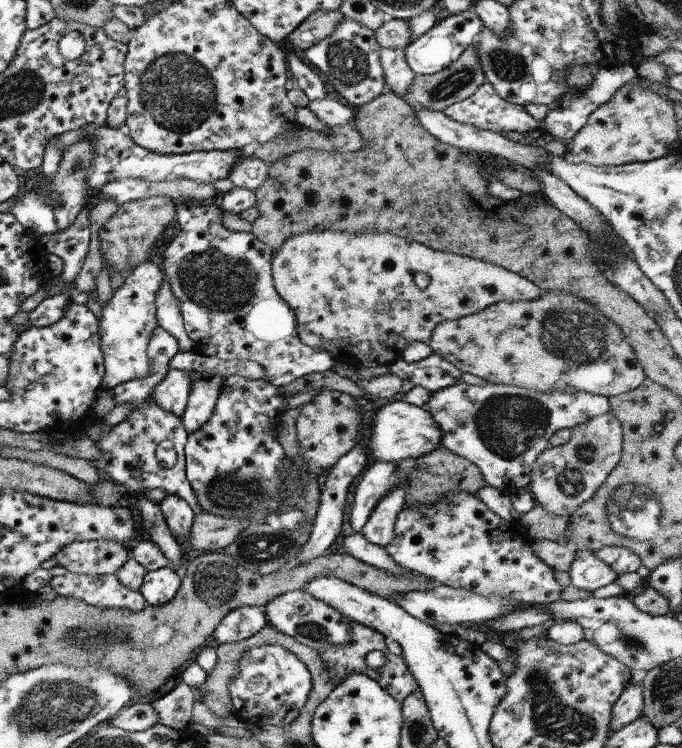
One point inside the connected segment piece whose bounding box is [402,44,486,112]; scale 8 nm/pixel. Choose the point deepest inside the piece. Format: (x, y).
(457, 82)

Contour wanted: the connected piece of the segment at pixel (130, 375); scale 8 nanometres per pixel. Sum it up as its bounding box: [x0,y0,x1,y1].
[99,264,165,389]

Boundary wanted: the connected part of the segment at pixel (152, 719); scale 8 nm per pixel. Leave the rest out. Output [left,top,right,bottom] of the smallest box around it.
[109,702,159,731]

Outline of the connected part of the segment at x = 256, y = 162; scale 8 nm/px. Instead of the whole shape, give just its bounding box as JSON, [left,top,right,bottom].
[229,154,269,194]

